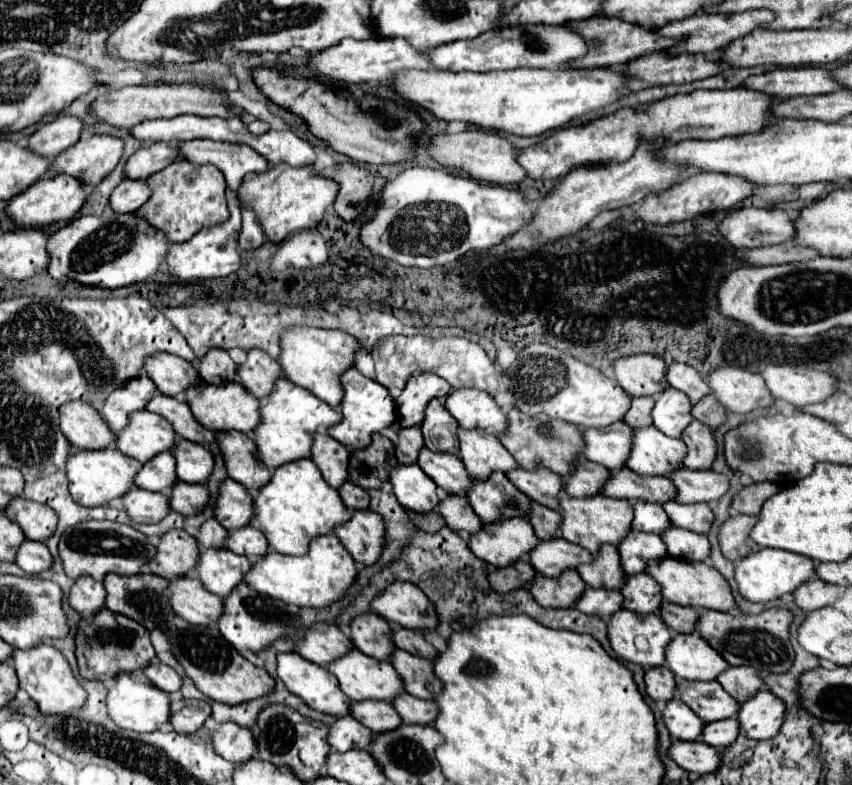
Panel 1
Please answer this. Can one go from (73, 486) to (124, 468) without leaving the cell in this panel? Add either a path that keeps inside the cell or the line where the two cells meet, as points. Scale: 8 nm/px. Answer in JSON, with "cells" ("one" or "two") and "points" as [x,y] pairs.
{"cells":"one","points":[[119,479]]}

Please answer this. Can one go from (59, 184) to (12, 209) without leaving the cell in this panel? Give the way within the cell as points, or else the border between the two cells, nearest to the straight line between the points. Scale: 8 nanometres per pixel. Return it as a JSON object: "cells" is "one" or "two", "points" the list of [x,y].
{"cells":"one","points":[[36,192]]}

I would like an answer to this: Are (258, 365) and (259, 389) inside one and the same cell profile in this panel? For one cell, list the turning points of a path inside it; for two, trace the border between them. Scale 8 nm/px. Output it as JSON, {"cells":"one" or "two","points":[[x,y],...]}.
{"cells":"one","points":[[253,379]]}

